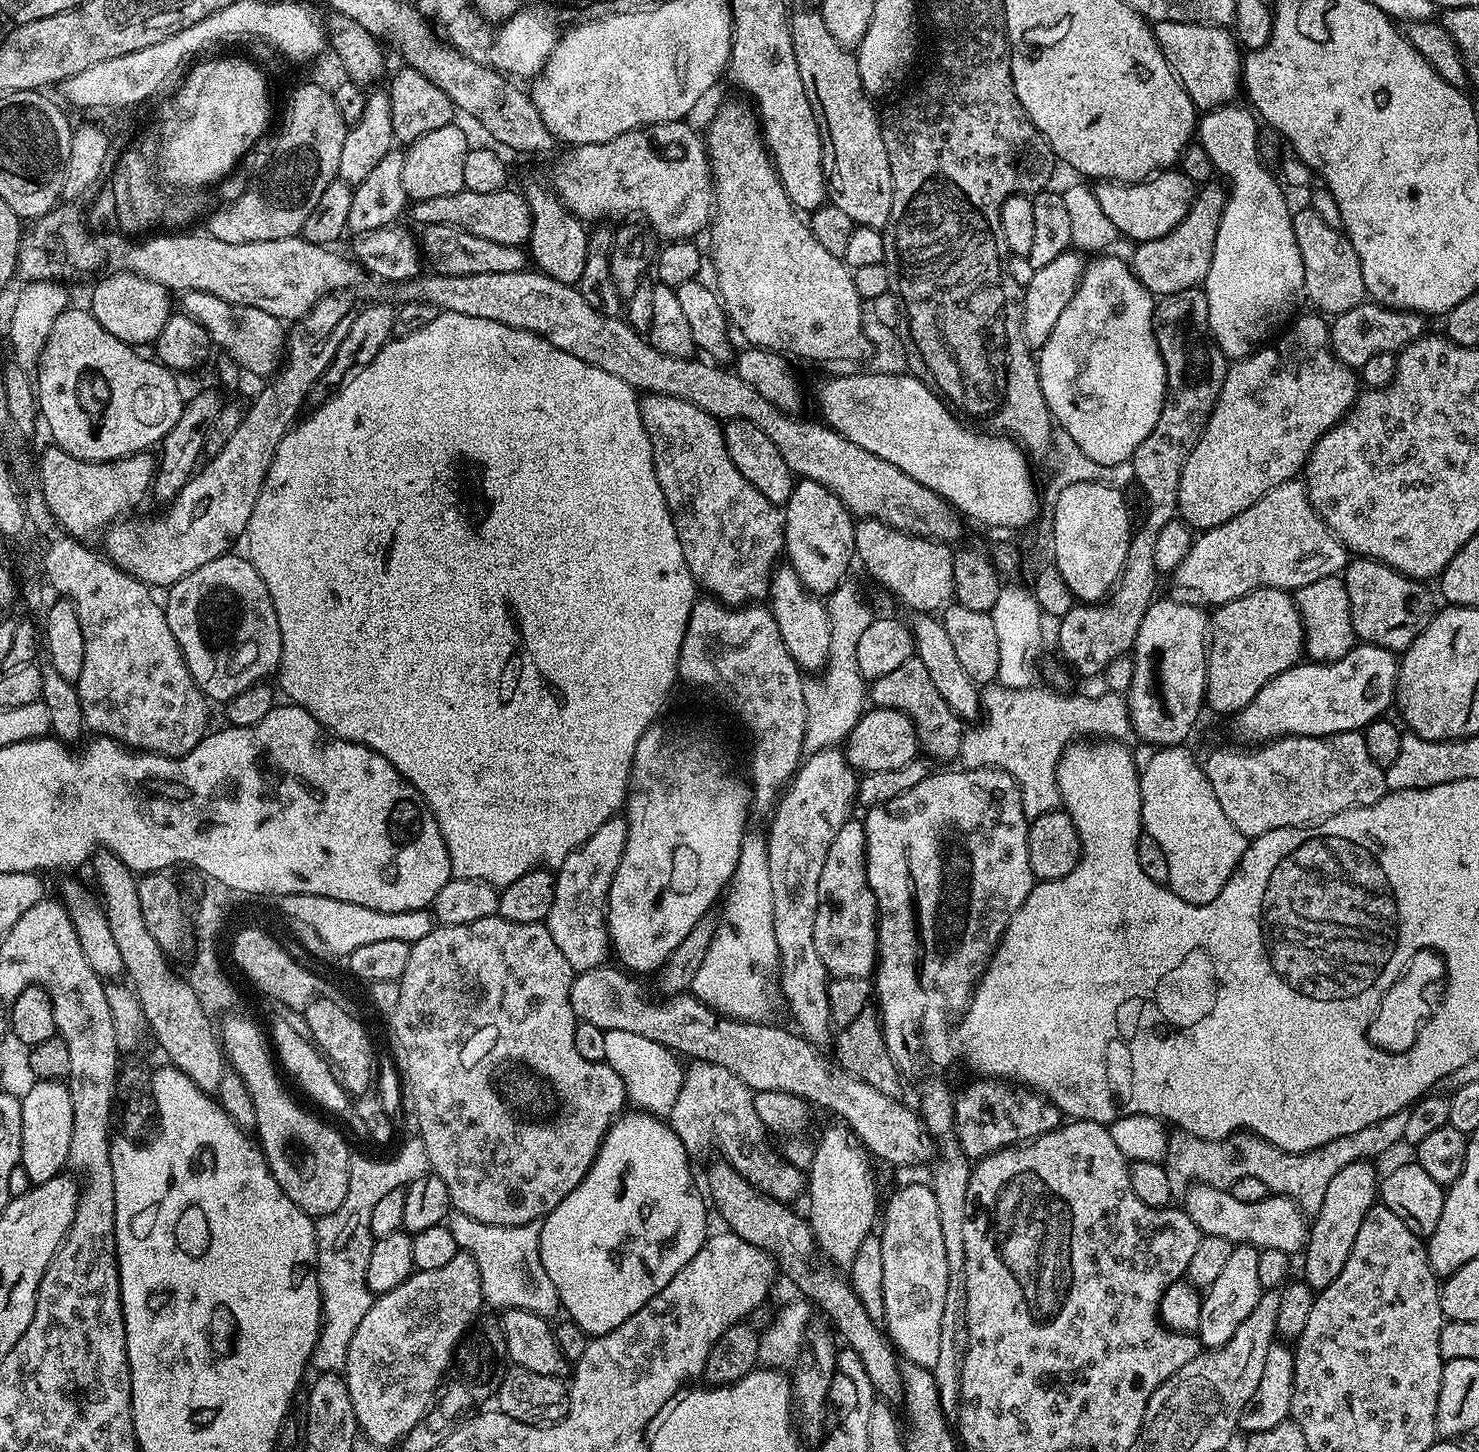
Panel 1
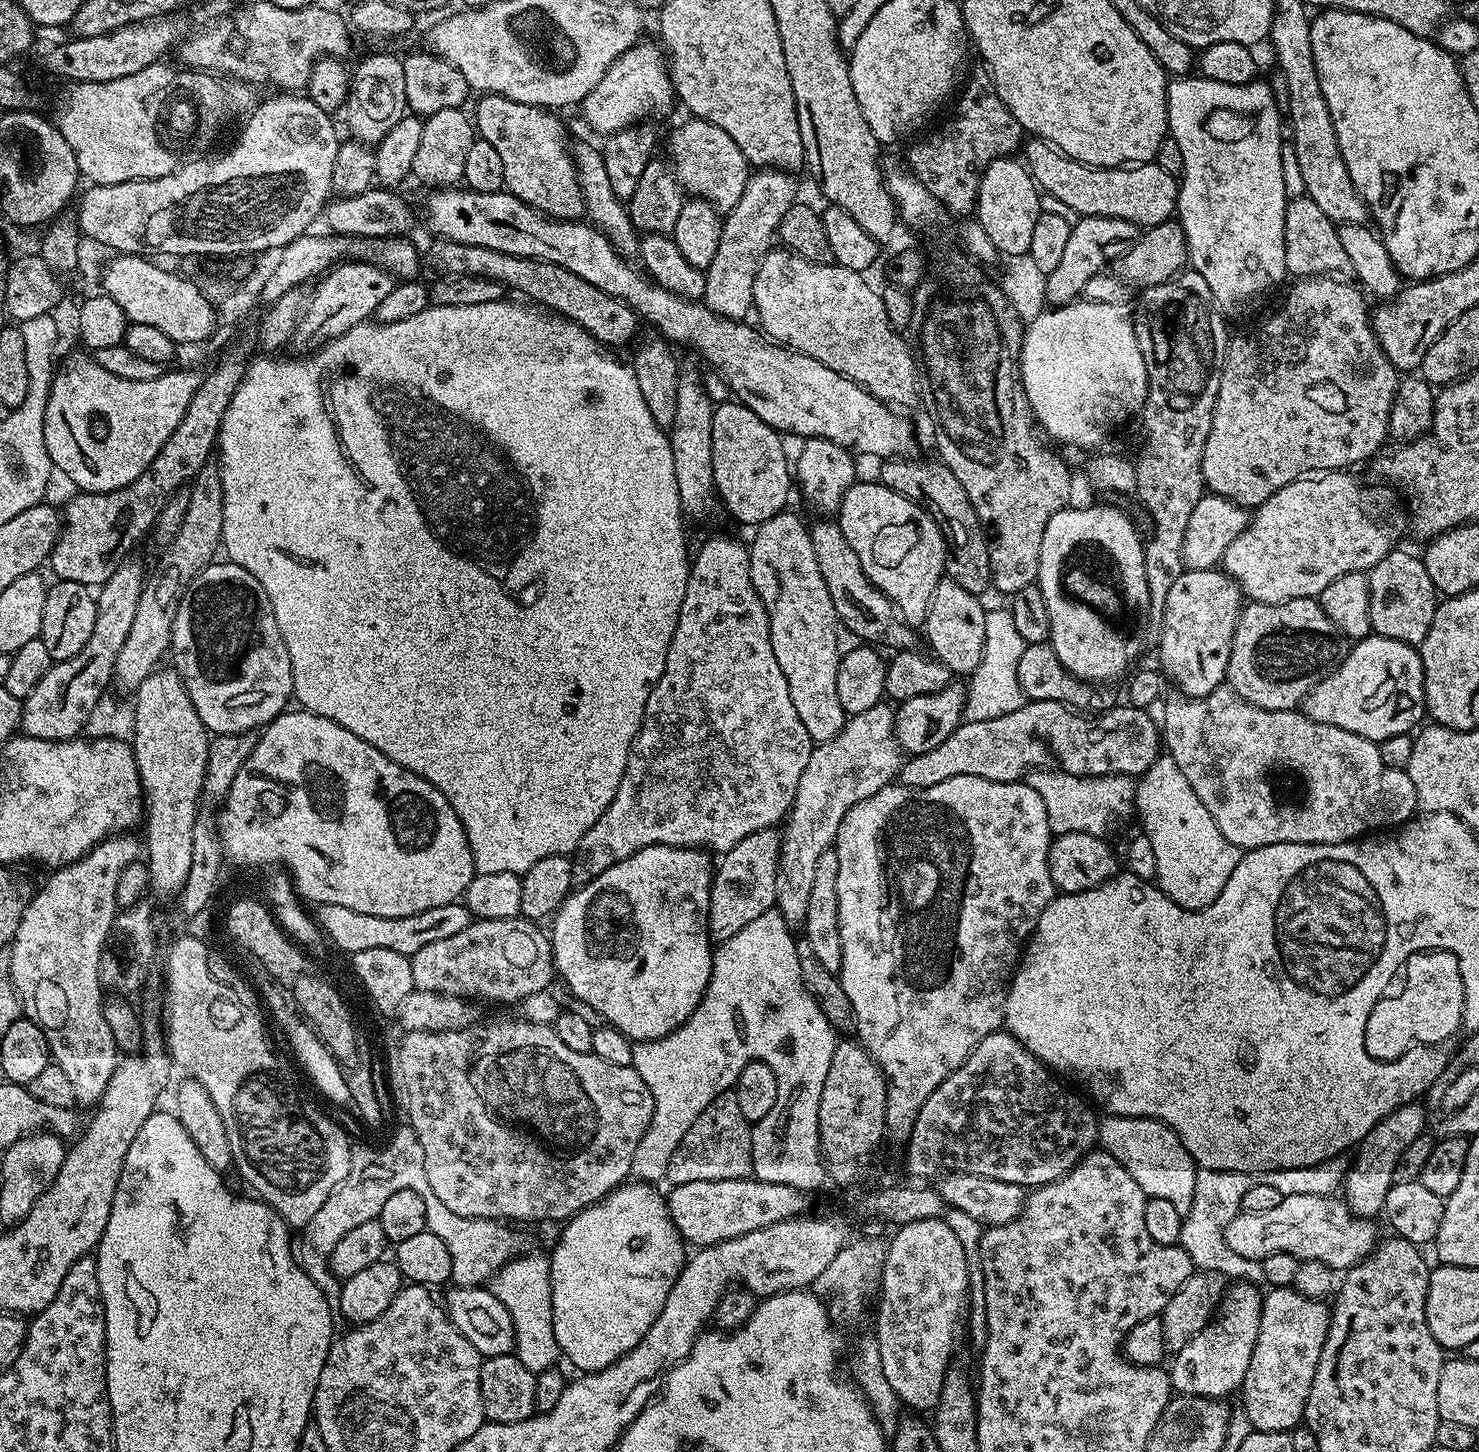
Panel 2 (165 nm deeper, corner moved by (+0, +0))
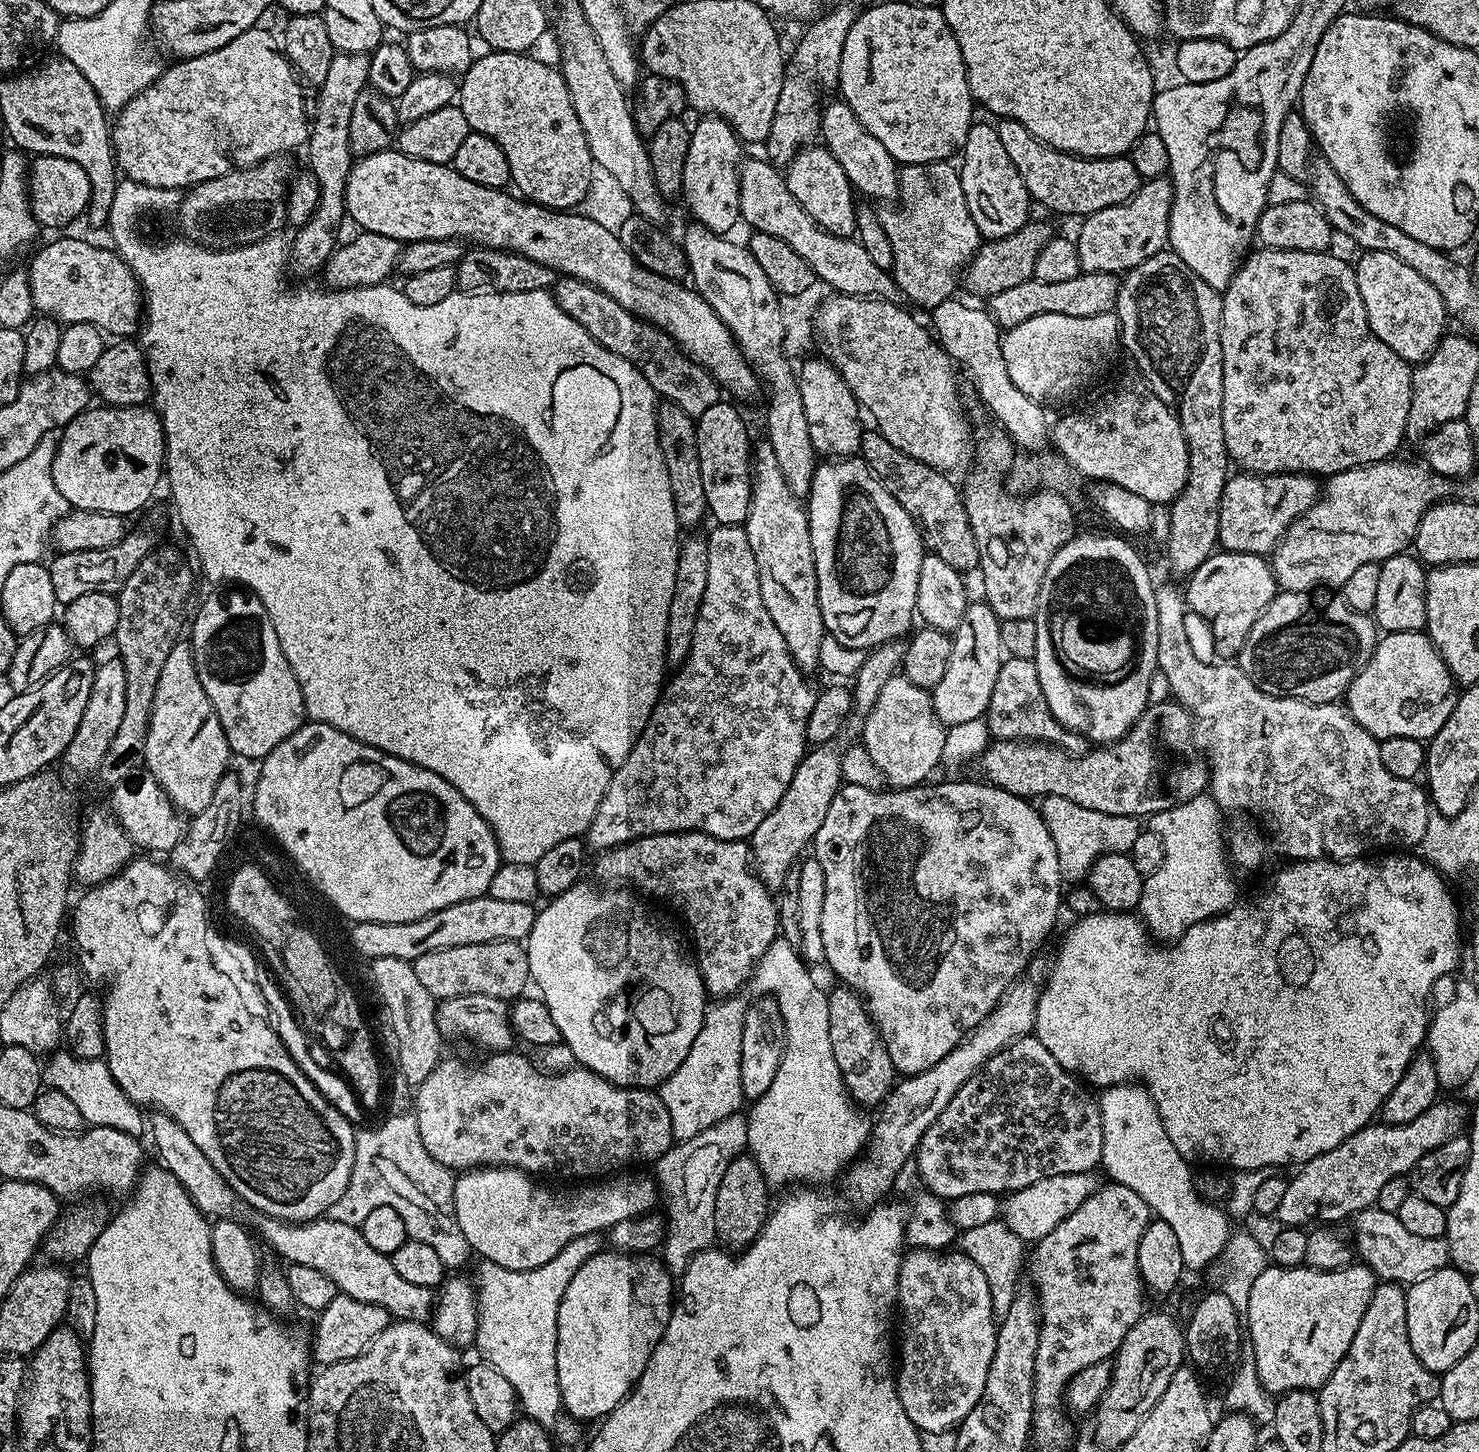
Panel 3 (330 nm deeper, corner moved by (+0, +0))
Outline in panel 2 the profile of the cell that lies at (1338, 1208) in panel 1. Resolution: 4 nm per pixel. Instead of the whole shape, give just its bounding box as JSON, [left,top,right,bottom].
[1342,1102,1428,1218]

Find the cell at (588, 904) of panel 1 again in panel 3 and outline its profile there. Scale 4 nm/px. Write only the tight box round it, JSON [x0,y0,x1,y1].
[586,524,817,849]

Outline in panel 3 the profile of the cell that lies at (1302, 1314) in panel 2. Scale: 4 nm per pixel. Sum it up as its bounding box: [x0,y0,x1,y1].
[1246,1262,1377,1394]

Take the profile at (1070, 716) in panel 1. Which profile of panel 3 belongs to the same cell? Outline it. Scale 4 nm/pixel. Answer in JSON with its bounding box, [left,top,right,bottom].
[1040,795,1142,882]

